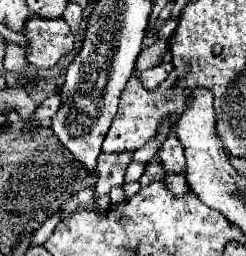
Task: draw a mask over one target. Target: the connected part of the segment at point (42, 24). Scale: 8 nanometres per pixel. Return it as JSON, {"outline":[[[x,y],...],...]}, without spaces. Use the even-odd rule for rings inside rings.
{"outline":[[[30,17],[24,35],[30,39],[26,59],[40,69],[54,67],[60,57],[74,49],[74,35],[64,19]]]}

